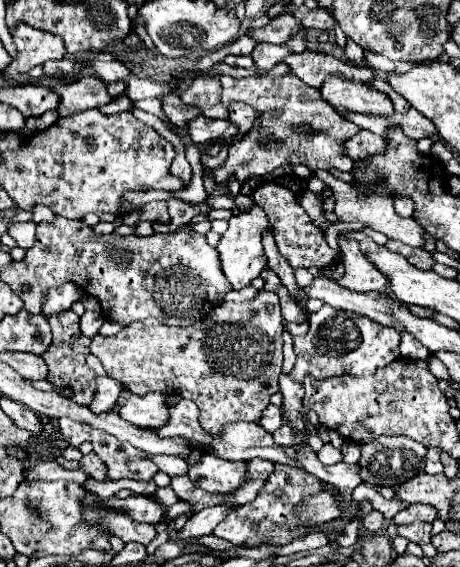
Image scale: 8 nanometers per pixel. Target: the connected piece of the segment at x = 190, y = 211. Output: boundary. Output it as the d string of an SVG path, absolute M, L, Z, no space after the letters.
M171 198L171 200L167 200L167 208L169 208L171 224L164 225L155 222L153 227L157 233L174 232L181 224L189 224L191 218L207 212L209 210L209 204L207 204L207 200L201 202L201 204L187 204L187 202L179 200L179 198Z

